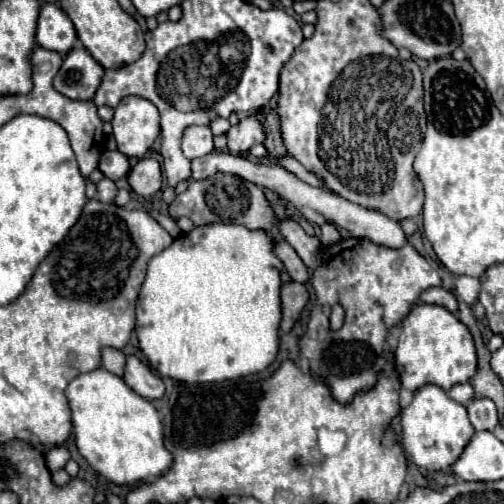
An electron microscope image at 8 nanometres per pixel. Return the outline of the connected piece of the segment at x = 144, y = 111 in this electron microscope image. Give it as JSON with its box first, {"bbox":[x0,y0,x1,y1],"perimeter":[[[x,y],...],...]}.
{"bbox":[111,97,159,159],"perimeter":[[[125,97],[111,123],[117,151],[127,157],[143,159],[159,135],[159,111],[143,97]]]}

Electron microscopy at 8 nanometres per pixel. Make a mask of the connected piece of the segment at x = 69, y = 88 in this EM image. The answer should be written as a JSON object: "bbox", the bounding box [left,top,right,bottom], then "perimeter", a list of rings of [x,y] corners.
{"bbox":[55,47,105,101],"perimeter":[[[75,47],[65,55],[65,61],[55,75],[55,89],[77,101],[91,101],[101,85],[105,69],[91,57],[85,47]]]}

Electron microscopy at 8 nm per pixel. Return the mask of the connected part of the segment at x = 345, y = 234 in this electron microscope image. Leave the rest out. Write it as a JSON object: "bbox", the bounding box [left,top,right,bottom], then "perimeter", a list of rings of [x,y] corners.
{"bbox":[191,151,407,247],"perimeter":[[[213,151],[205,157],[199,157],[199,159],[193,159],[191,161],[191,177],[193,179],[205,179],[205,177],[213,177],[215,173],[231,173],[231,175],[237,175],[245,181],[251,181],[259,187],[267,187],[271,191],[275,191],[283,201],[287,201],[289,205],[293,205],[307,221],[313,221],[317,225],[323,225],[323,223],[331,223],[337,227],[337,231],[341,233],[343,239],[369,239],[377,245],[385,245],[385,247],[401,247],[407,243],[407,237],[401,229],[401,225],[393,219],[389,219],[387,215],[379,213],[379,211],[371,211],[371,209],[365,209],[361,205],[355,205],[343,197],[335,197],[323,189],[317,189],[317,187],[311,187],[307,183],[303,183],[301,179],[297,179],[293,173],[289,173],[287,169],[283,167],[271,167],[271,165],[253,165],[249,159],[241,157],[241,155],[231,155],[231,153],[219,153],[219,151]]]}

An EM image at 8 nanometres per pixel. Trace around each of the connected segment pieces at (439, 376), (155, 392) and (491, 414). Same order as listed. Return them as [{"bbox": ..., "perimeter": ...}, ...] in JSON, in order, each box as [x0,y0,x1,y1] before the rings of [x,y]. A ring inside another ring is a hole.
[{"bbox":[395,303,477,391],"perimeter":[[[417,303],[403,321],[403,331],[395,349],[395,369],[405,389],[417,391],[423,385],[437,385],[449,391],[457,383],[467,383],[477,371],[477,353],[469,329],[445,307]]]},{"bbox":[123,357,165,401],"perimeter":[[[129,357],[127,365],[125,365],[125,375],[123,375],[125,383],[139,393],[141,397],[153,401],[153,399],[161,399],[165,395],[165,383],[161,381],[159,375],[155,375],[145,363],[141,363],[137,357]]]},{"bbox":[467,397,497,431],"perimeter":[[[487,397],[483,399],[473,399],[467,405],[469,411],[469,419],[475,427],[475,431],[493,431],[497,425],[497,409],[495,403]]]}]

